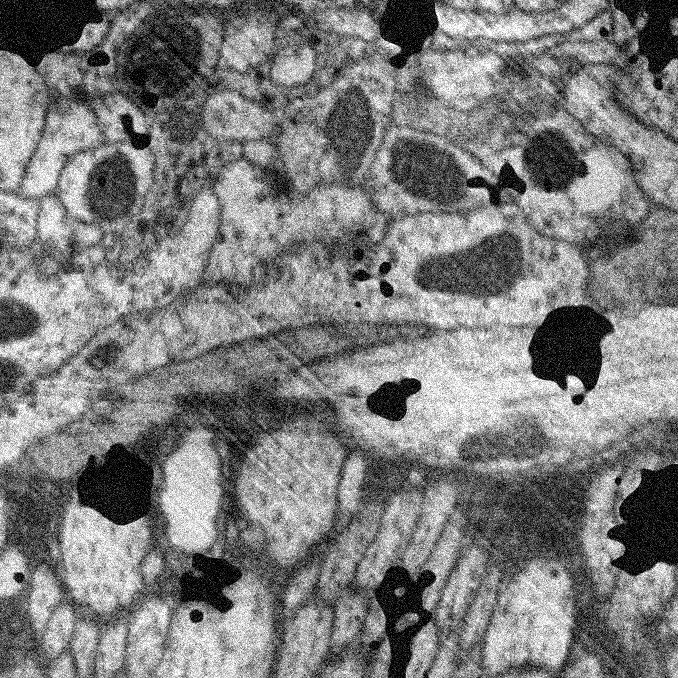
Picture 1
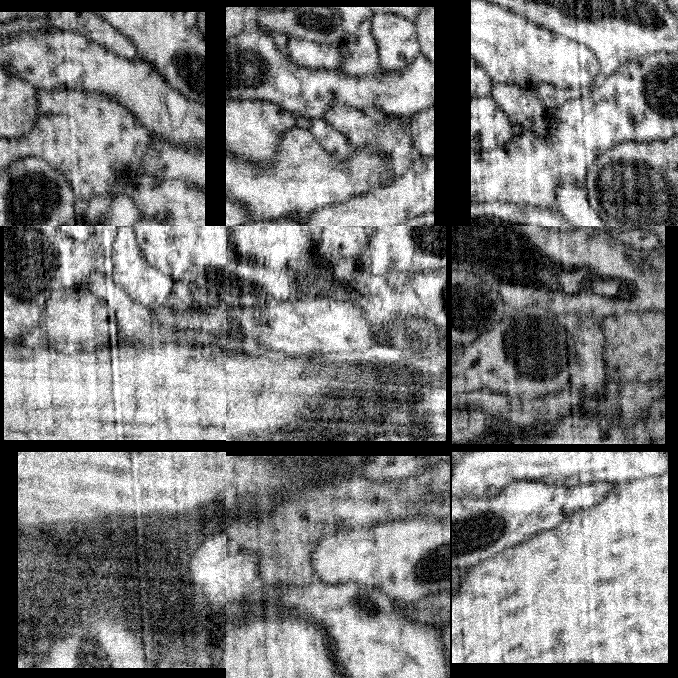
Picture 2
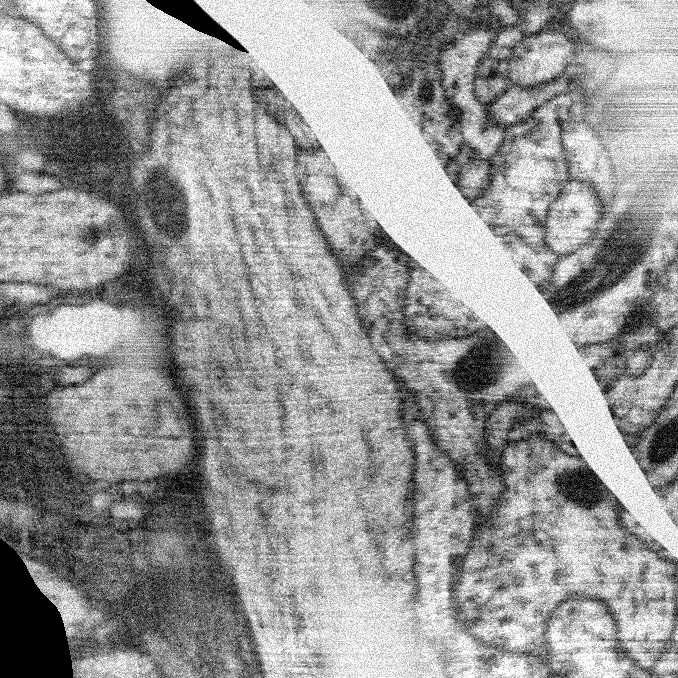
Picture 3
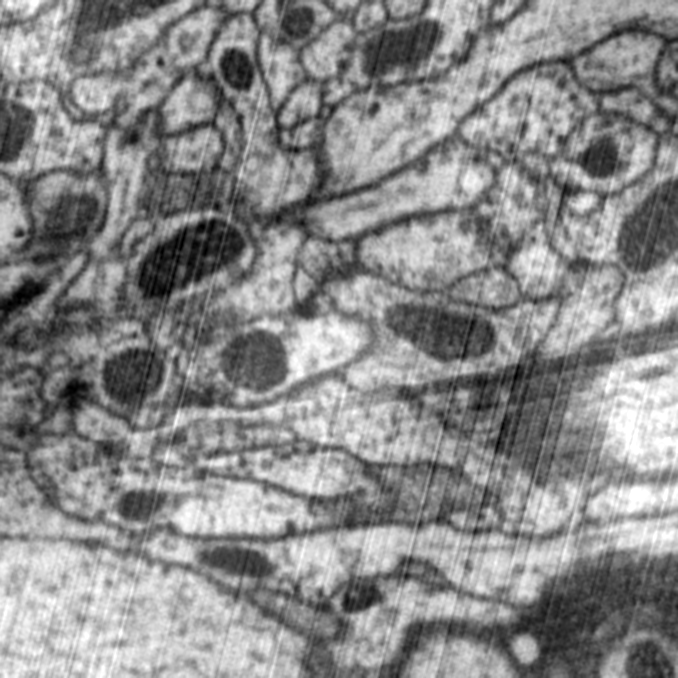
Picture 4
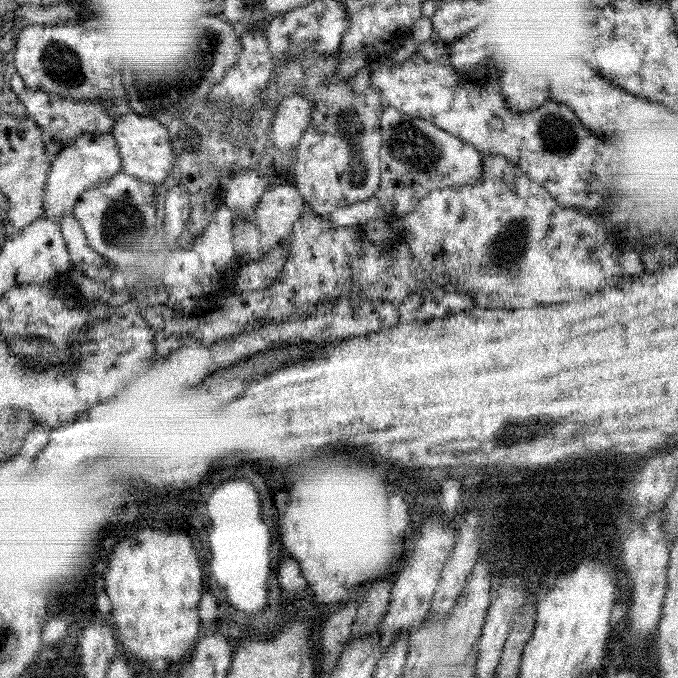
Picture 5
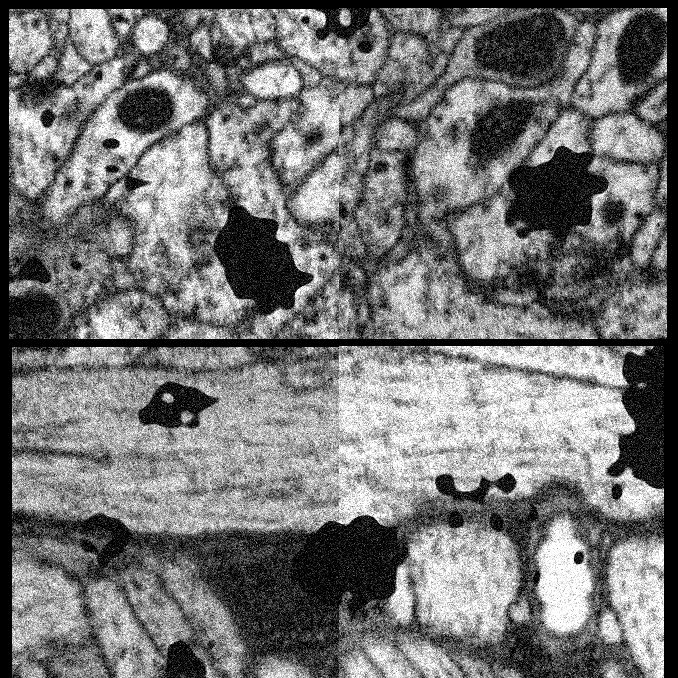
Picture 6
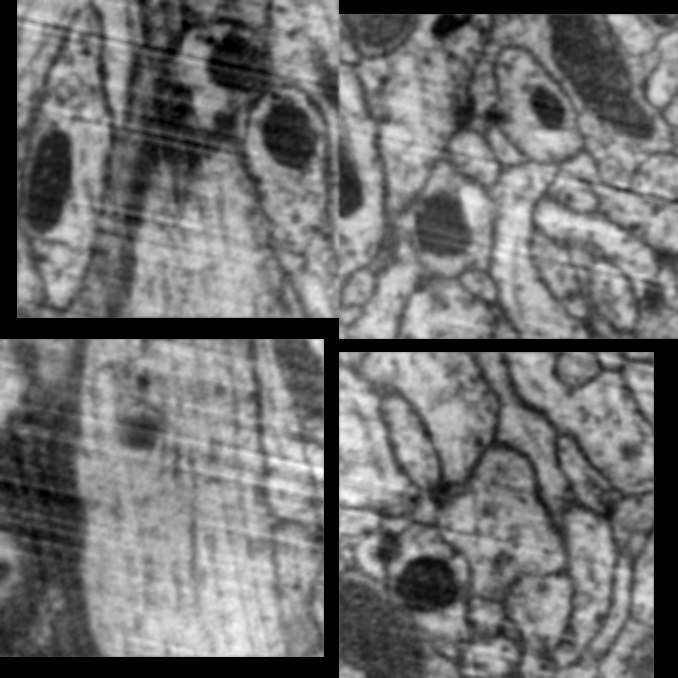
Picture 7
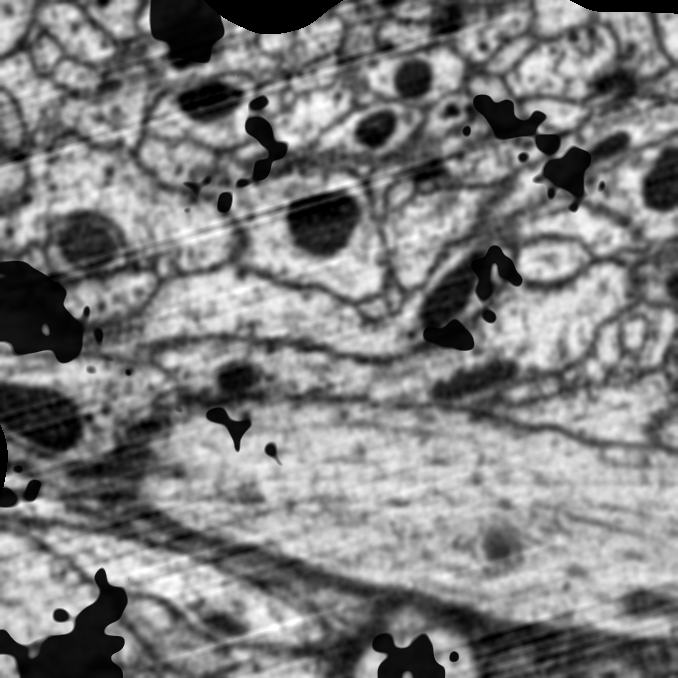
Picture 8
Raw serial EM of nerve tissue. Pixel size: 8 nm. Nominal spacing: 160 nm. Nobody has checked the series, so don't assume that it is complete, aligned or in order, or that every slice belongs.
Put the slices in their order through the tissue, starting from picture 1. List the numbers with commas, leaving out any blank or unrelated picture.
1, 5, 6, 3, 8, 7, 2, 4

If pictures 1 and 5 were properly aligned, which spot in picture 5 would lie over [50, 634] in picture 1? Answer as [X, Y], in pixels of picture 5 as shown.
[113, 659]

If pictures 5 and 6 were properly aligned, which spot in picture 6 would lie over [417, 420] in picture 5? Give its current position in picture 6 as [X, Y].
[359, 454]

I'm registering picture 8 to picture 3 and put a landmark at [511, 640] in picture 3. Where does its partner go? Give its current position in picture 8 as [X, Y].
[167, 300]

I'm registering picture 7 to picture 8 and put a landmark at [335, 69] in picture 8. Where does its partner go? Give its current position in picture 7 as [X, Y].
[592, 204]

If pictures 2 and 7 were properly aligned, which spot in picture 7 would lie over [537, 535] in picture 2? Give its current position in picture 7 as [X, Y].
[49, 98]

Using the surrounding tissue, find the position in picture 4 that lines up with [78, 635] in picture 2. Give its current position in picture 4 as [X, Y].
[652, 608]

